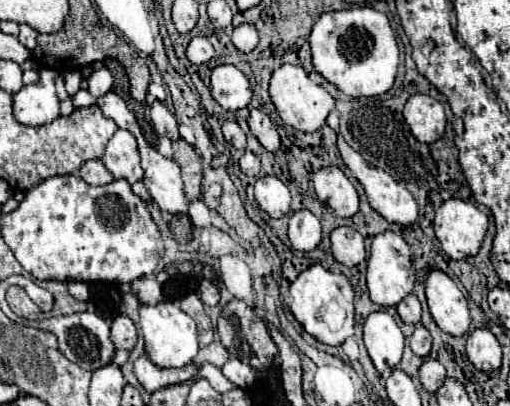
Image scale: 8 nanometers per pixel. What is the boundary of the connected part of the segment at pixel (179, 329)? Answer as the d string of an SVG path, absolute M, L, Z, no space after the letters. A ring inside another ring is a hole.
M161 300L157 304L145 304L139 306L139 324L141 334L145 338L145 354L161 368L181 368L187 362L191 362L199 352L199 340L197 340L197 324L187 312L179 308L173 300Z

